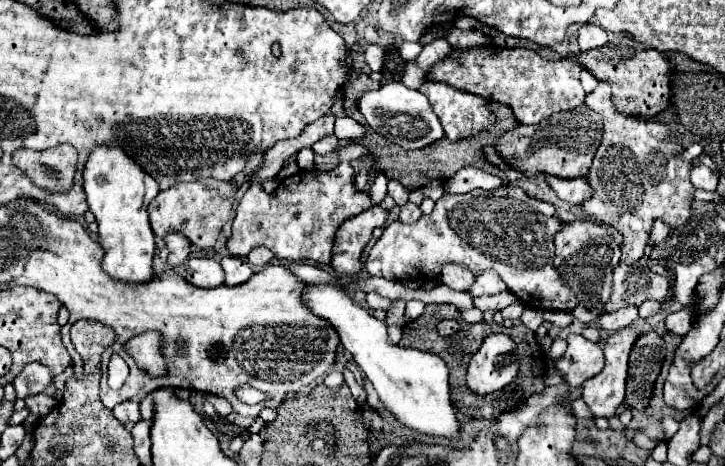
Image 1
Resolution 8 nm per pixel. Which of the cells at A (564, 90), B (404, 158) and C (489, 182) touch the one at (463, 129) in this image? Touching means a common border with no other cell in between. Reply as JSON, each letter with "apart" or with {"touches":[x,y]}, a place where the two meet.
{"A":{"touches":[459,89]},"B":{"touches":[477,133]},"C":"apart"}

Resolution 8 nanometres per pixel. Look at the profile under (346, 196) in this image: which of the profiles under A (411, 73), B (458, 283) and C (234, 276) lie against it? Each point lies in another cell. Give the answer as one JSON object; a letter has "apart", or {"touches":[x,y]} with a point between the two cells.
{"A":"apart","B":"apart","C":{"touches":[238,256]}}

